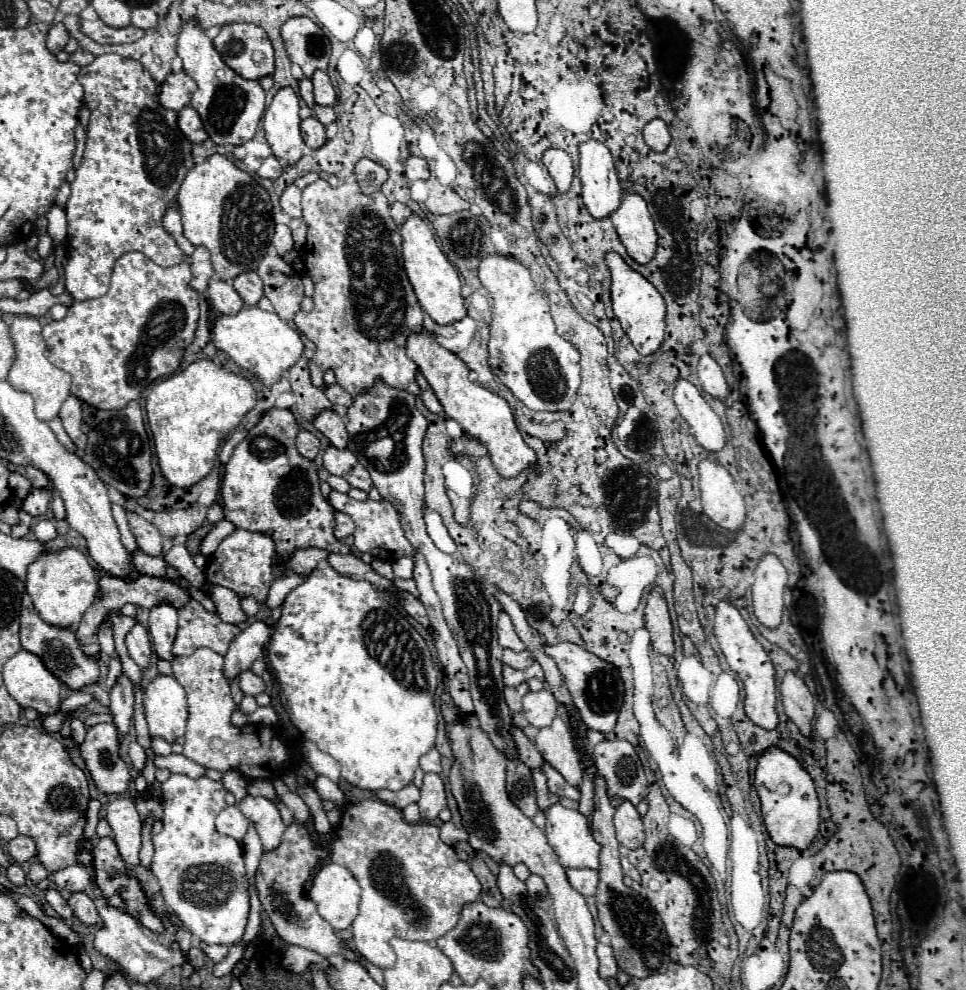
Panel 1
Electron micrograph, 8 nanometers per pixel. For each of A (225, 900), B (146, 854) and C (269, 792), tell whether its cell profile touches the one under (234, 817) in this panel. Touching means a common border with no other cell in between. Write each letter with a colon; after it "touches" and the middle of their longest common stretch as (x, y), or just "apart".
A: touches (223, 833)
B: apart
C: apart

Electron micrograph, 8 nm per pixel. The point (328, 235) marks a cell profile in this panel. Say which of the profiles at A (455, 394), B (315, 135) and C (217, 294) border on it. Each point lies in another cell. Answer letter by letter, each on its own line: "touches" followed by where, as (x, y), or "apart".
A: touches (405, 350)
B: apart
C: apart

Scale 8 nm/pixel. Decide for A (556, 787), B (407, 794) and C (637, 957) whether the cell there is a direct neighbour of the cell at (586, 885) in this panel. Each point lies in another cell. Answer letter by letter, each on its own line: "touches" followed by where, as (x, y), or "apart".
A: apart
B: apart
C: touches (598, 883)

